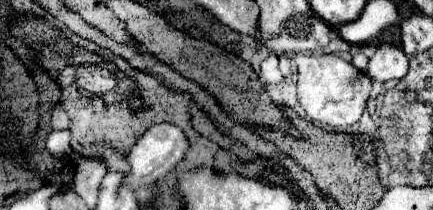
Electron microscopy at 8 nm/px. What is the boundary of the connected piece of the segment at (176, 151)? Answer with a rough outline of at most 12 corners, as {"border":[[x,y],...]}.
{"border":[[176,124],[150,126],[128,152],[136,190],[158,182],[188,154]]}

